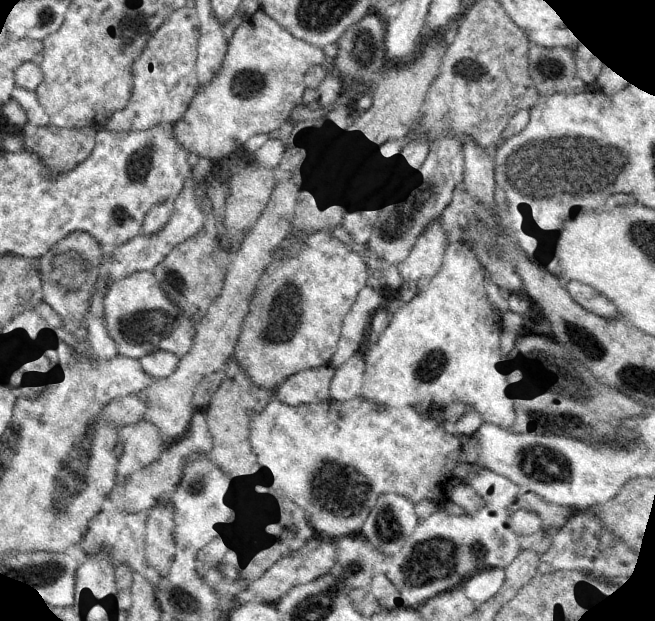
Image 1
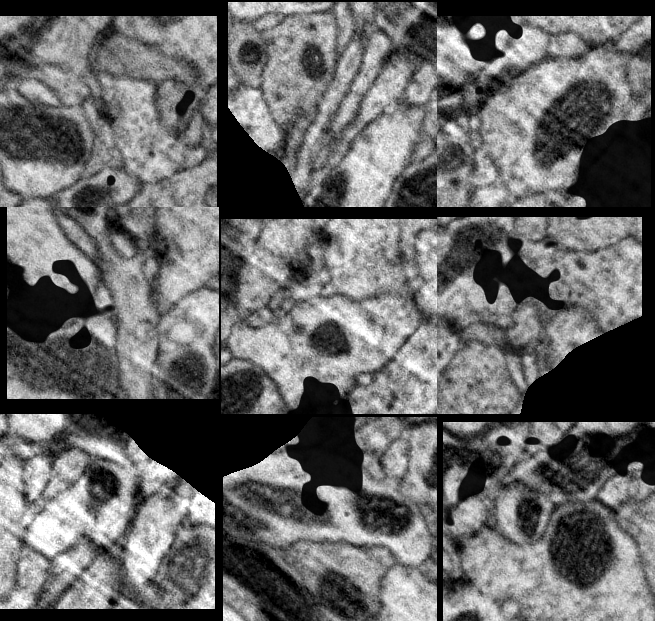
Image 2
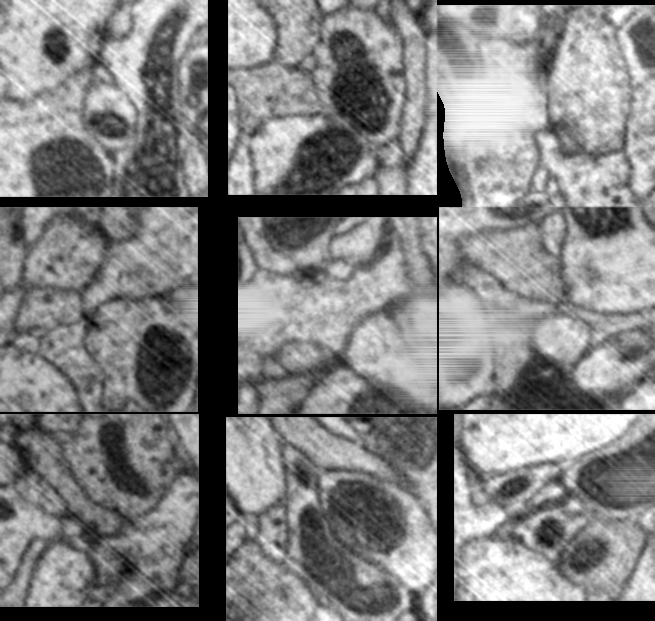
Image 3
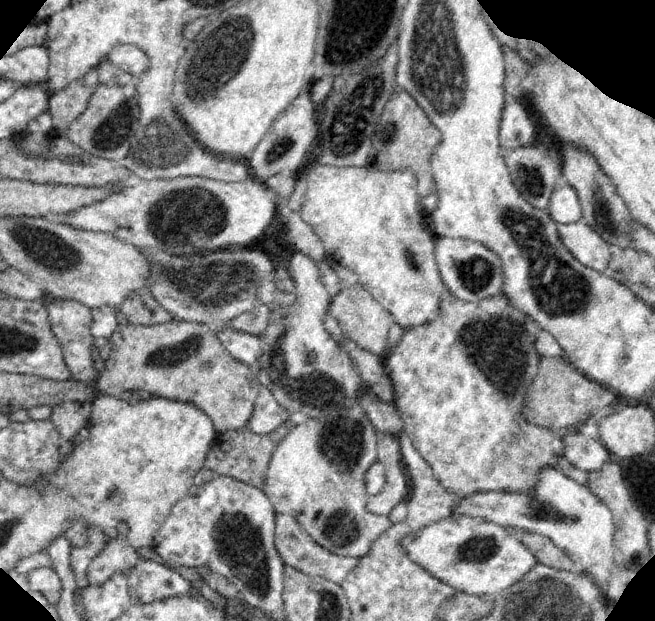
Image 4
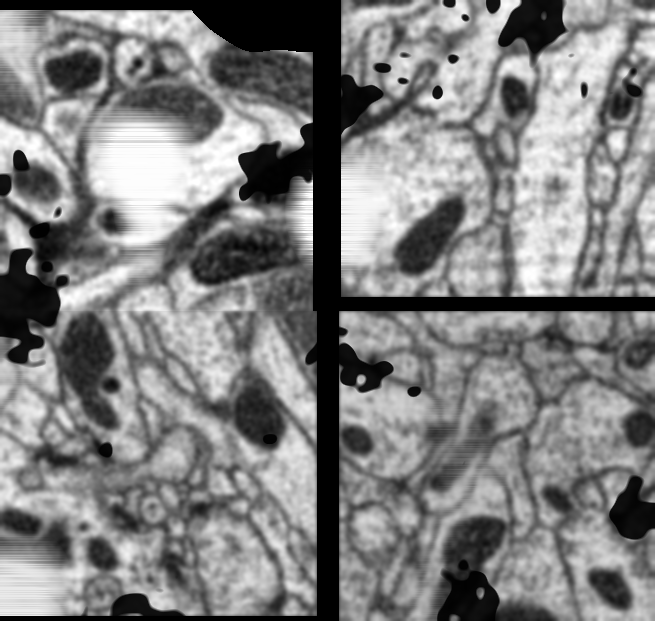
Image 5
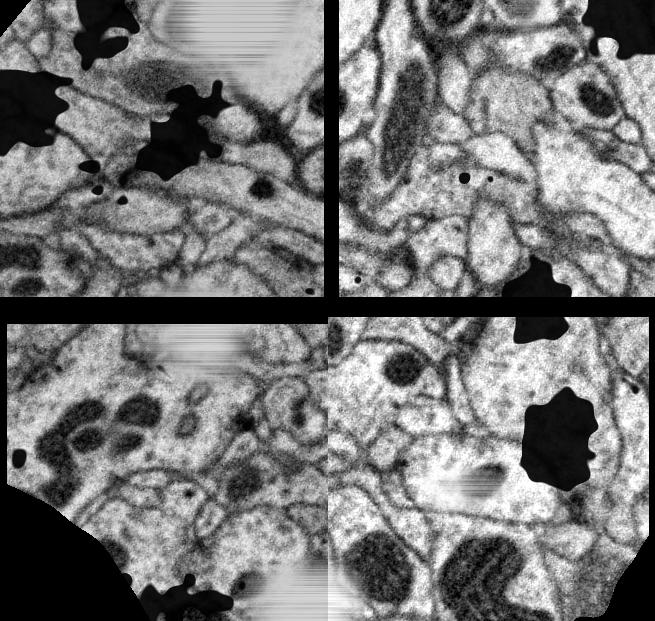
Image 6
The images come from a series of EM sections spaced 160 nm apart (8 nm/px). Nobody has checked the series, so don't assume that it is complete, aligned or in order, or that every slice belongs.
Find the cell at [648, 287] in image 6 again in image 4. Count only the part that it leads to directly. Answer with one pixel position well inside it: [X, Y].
[560, 396]

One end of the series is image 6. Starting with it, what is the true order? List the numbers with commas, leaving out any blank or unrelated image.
6, 5, 4, 3, 2, 1

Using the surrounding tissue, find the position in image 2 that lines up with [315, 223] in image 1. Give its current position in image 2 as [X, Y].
[507, 192]

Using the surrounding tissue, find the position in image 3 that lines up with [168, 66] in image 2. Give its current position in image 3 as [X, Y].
[313, 350]

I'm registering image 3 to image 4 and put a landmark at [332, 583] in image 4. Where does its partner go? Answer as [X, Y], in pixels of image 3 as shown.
[248, 272]

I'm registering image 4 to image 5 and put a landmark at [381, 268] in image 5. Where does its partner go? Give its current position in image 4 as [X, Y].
[516, 475]

